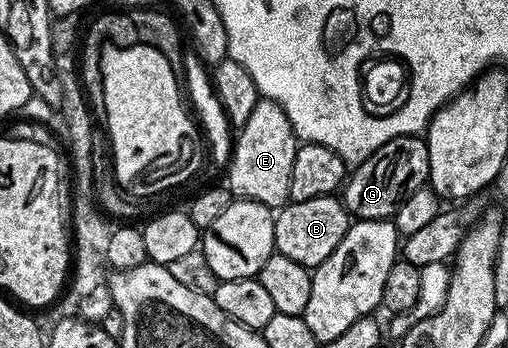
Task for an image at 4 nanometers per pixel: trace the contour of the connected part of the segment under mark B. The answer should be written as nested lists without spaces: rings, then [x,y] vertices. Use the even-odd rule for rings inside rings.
[[[335,195],[309,197],[309,201],[288,202],[274,212],[274,217],[275,251],[309,269],[322,265],[325,257],[329,257],[329,253],[333,253],[333,249],[341,245],[341,237],[345,237],[353,222],[342,198]]]

